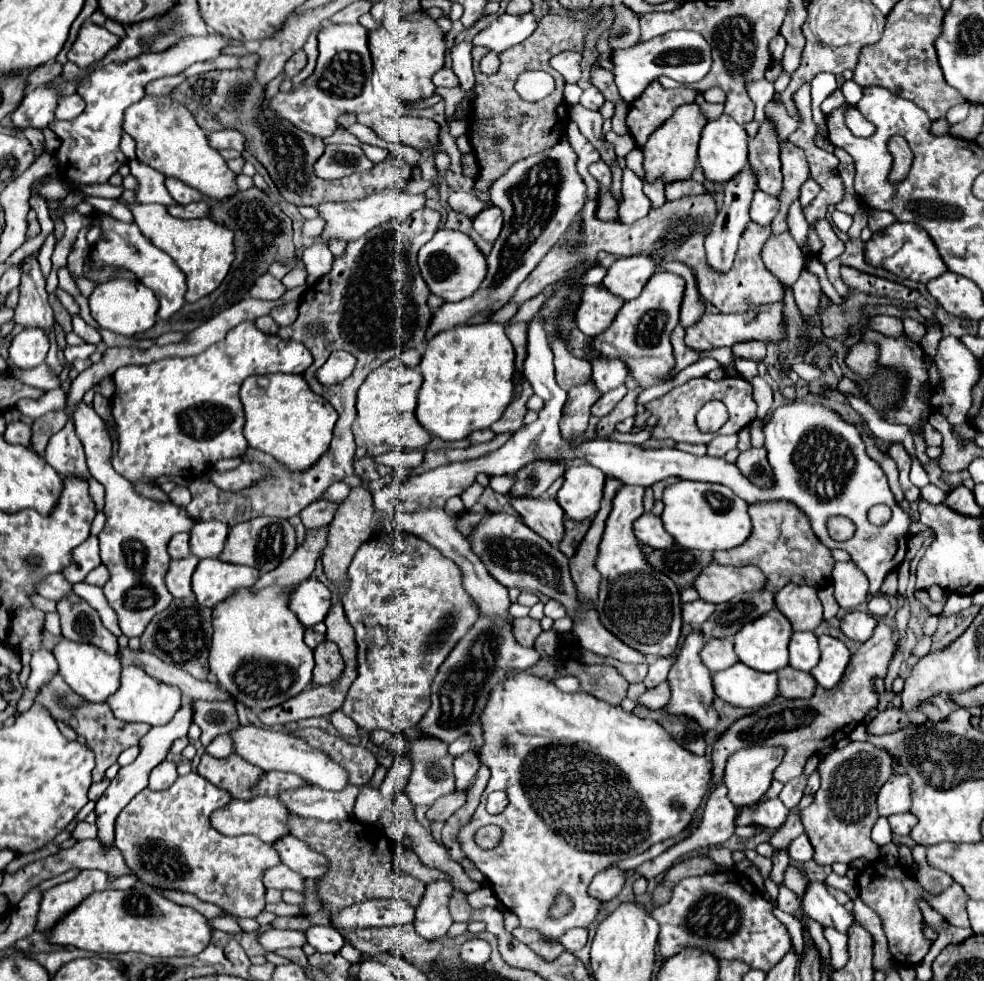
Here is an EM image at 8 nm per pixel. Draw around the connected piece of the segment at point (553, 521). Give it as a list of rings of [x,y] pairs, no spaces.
[[[507,494],[507,498],[533,532],[537,532],[551,544],[557,544],[557,540],[561,540],[565,532],[563,528],[565,512],[557,504],[557,500],[553,498],[533,500],[531,496],[511,496],[511,494]]]

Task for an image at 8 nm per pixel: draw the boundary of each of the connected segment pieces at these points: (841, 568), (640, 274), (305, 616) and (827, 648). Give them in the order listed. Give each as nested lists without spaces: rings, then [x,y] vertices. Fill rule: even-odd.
[[[837,562],[833,570],[835,598],[841,608],[853,610],[867,602],[869,582],[853,562]]]
[[[627,256],[613,262],[603,284],[615,296],[633,300],[641,294],[643,286],[655,274],[655,262],[649,256]]]
[[[309,578],[293,590],[289,606],[303,626],[313,626],[325,620],[331,608],[331,592],[319,580]]]
[[[819,636],[819,648],[821,648],[821,660],[811,670],[811,674],[819,686],[833,688],[841,682],[843,672],[849,664],[851,652],[839,638],[833,638],[833,636]]]

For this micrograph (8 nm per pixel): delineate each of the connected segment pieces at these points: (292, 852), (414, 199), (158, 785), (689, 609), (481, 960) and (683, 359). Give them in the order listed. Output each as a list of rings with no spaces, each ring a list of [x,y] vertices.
[[[291,834],[275,840],[271,846],[277,850],[281,862],[303,878],[321,878],[327,872],[327,858],[313,852],[307,844],[301,844],[301,840]]]
[[[383,190],[383,192],[375,192],[363,200],[357,202],[327,202],[327,204],[319,204],[317,212],[319,218],[325,220],[325,228],[317,238],[317,244],[329,244],[331,240],[343,240],[343,242],[353,242],[357,238],[361,238],[365,232],[369,232],[371,228],[377,228],[385,222],[395,222],[401,224],[401,220],[407,220],[409,214],[413,214],[413,210],[421,210],[425,206],[425,196],[411,196],[407,192],[397,192],[397,190]]]
[[[163,760],[149,774],[147,788],[149,790],[165,790],[175,782],[175,778],[177,778],[177,766],[173,762],[169,762],[169,760]]]
[[[695,600],[689,604],[683,604],[683,622],[691,624],[693,628],[701,626],[711,614],[713,614],[713,604],[703,602],[703,600]]]
[[[472,938],[466,941],[460,949],[460,957],[467,964],[485,964],[491,953],[490,945],[486,940]]]
[[[675,328],[673,334],[671,334],[671,344],[673,344],[673,354],[675,354],[675,368],[671,372],[671,380],[677,376],[679,370],[687,368],[689,364],[697,362],[699,360],[699,354],[701,352],[695,352],[691,348],[685,348],[685,342],[683,342],[683,336],[685,336],[685,330],[683,328]]]

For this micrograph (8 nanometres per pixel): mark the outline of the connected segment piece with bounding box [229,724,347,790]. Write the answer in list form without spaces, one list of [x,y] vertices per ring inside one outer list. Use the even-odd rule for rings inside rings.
[[[247,724],[247,726],[237,726],[235,730],[231,730],[229,736],[233,740],[233,752],[251,764],[267,764],[267,766],[259,766],[265,772],[269,770],[293,772],[293,774],[299,774],[303,780],[309,780],[311,784],[321,786],[325,790],[341,790],[347,786],[347,772],[339,764],[329,760],[321,750],[311,748],[307,742],[291,736],[285,730],[273,732],[273,730]]]

